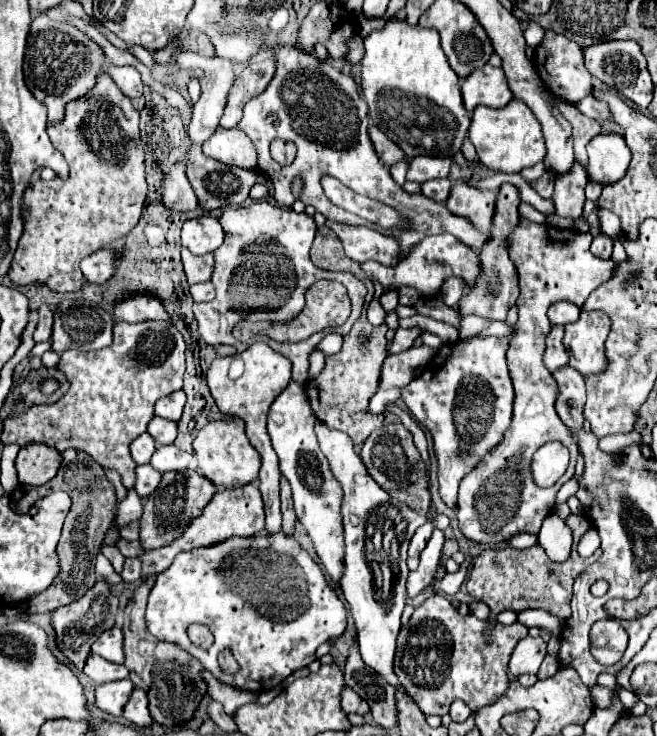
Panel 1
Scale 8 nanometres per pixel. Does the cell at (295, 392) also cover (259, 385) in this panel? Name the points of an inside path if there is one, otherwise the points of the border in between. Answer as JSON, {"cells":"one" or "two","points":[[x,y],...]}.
{"cells":"two","points":[[280,470],[278,456],[272,447],[272,442],[268,435],[267,414],[274,399],[284,391],[291,380]]}

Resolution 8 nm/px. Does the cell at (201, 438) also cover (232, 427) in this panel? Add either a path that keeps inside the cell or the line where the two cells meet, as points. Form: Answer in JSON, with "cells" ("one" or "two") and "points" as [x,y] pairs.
{"cells":"one","points":[[219,443]]}

